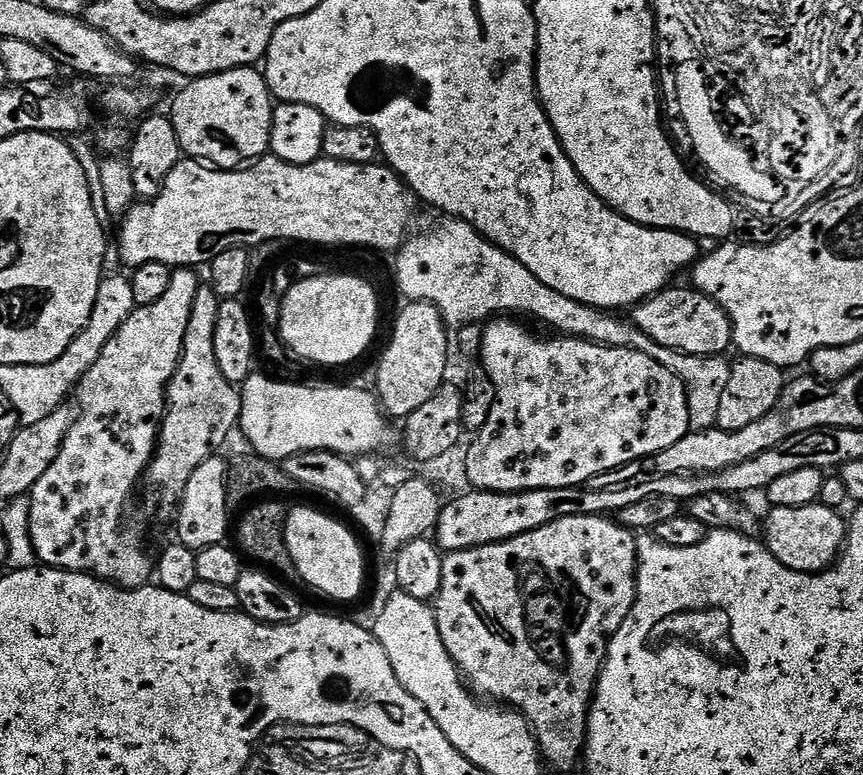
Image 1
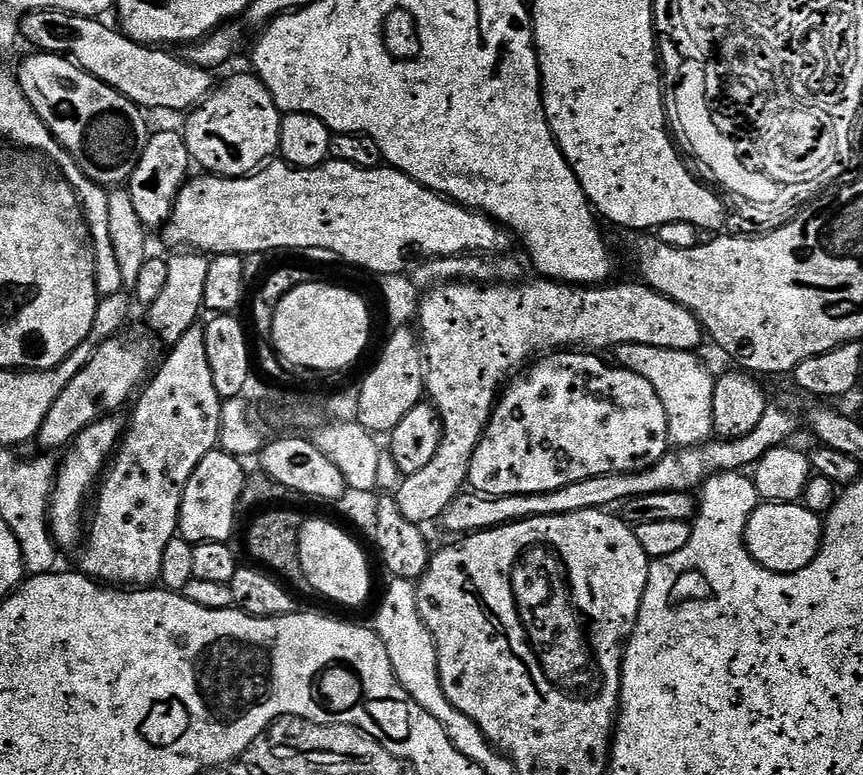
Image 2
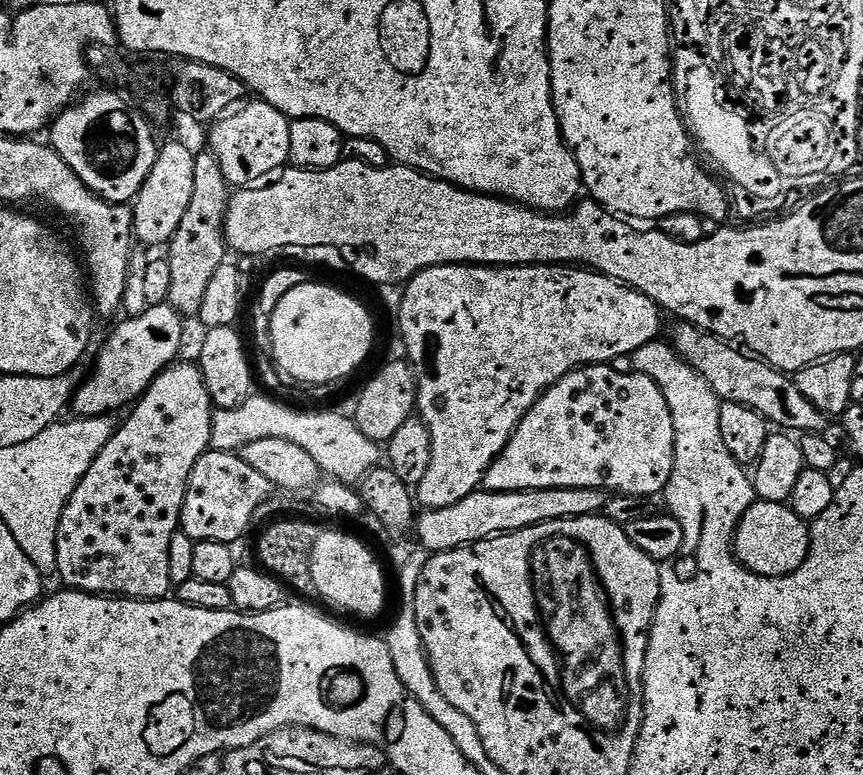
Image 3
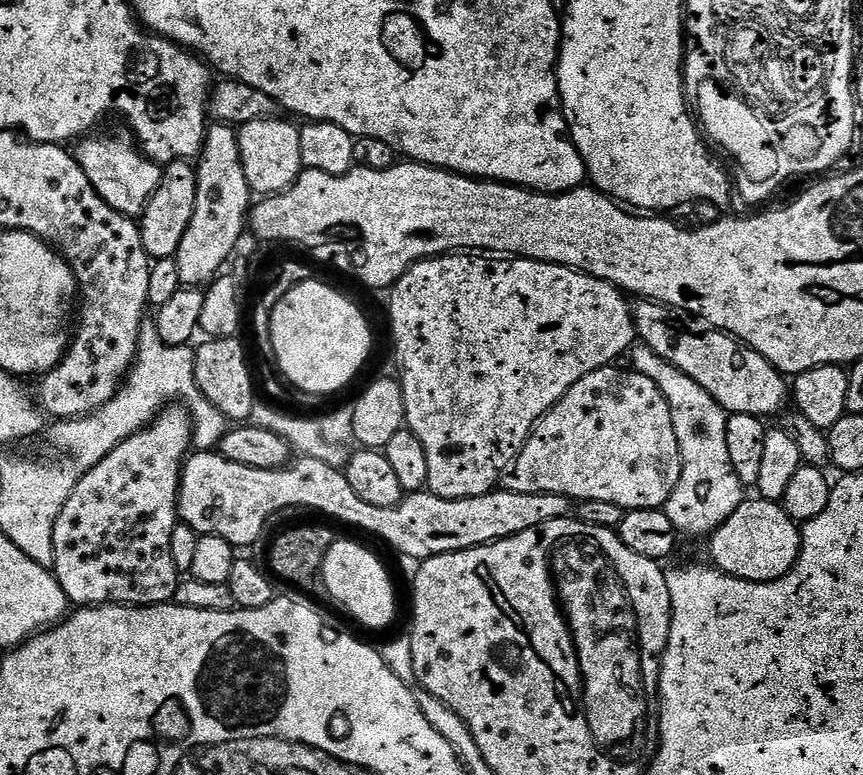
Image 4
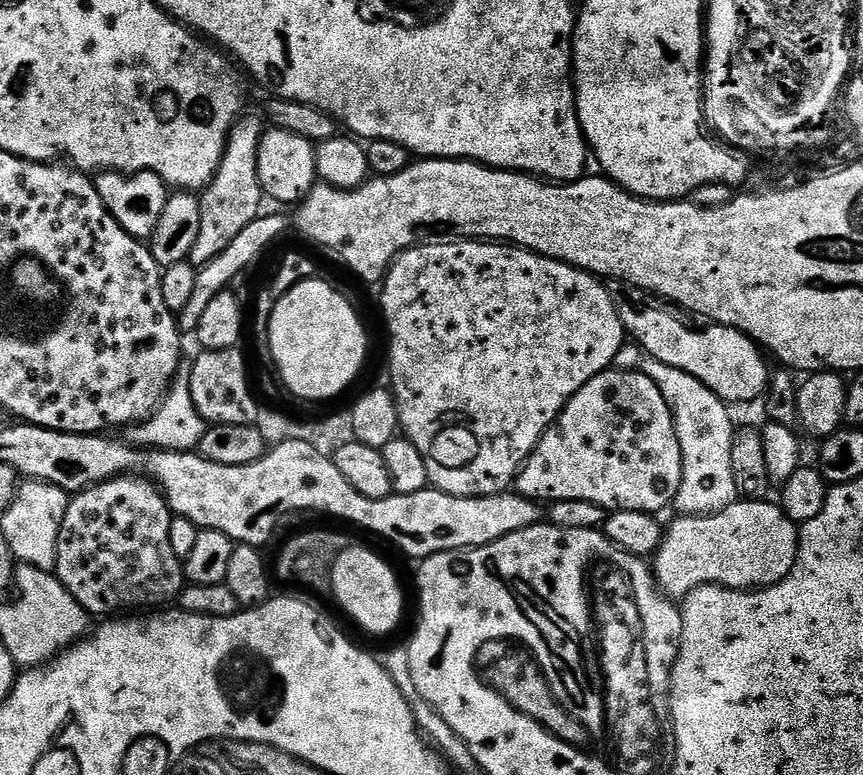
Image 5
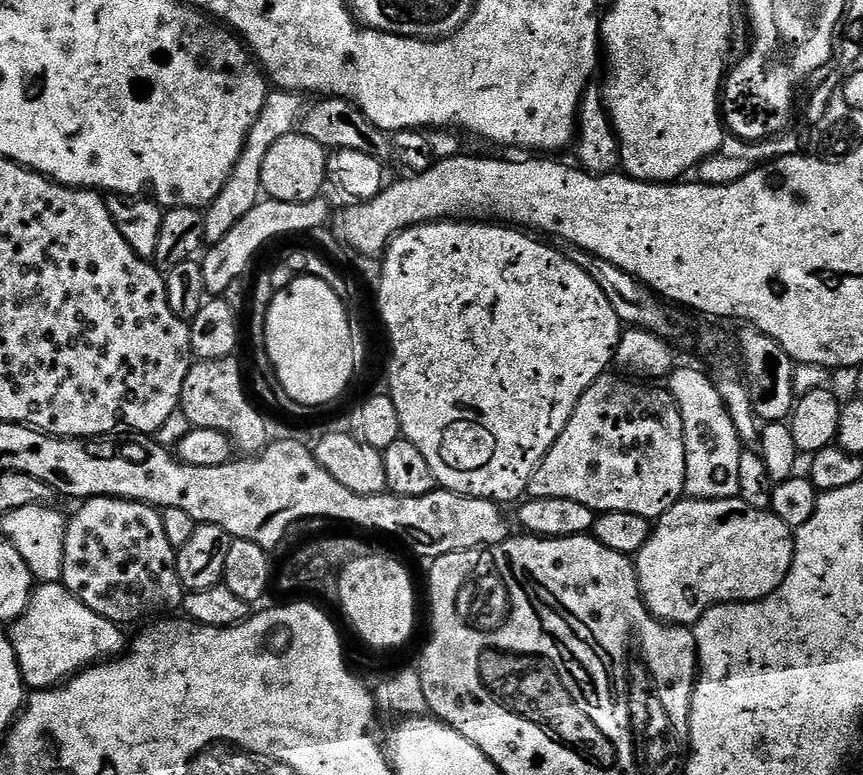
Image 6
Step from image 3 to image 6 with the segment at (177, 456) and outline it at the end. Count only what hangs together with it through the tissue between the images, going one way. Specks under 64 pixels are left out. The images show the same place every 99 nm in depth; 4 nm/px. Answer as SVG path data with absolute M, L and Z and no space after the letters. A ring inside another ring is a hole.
M89 496L83 501L84 504L77 510L73 516L67 521L64 529L64 553L62 554L62 583L64 587L70 590L70 594L74 594L74 598L78 598L86 606L90 606L90 610L94 610L94 614L102 614L102 618L112 620L121 626L132 624L135 620L147 621L149 618L159 617L161 614L172 614L172 612L181 607L184 603L186 589L184 583L178 578L178 566L176 565L177 549L170 546L170 538L166 538L166 526L164 525L163 515L157 509L151 508L149 504L143 504L137 500L119 500L118 498L110 498L109 496Z

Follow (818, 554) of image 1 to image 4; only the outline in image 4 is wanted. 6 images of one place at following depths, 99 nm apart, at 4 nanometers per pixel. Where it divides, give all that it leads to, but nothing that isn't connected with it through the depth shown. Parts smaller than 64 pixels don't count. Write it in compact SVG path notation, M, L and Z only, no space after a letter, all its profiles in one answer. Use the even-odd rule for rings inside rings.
M759 498L744 503L722 522L707 541L711 563L726 574L750 584L771 584L788 575L800 557L801 529L786 514L783 503Z

